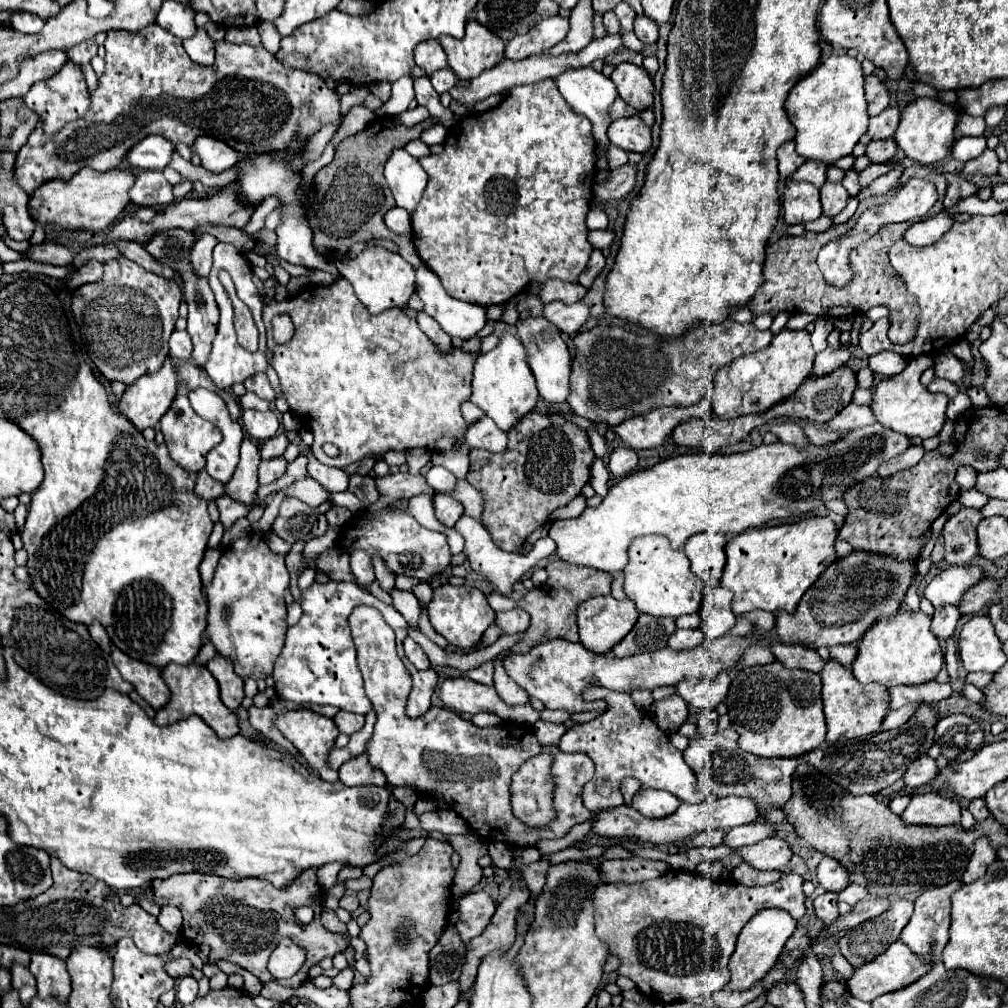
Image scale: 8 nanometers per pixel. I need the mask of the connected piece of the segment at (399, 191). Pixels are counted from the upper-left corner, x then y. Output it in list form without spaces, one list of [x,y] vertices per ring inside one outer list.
[[[403,148],[393,150],[385,164],[385,180],[397,202],[409,214],[415,210],[421,192],[427,186],[427,174],[421,168],[419,160],[407,154]]]

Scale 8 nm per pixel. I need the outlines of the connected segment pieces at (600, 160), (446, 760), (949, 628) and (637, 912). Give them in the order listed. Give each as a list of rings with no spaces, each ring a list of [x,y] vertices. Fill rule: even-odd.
[[[585,66],[585,68],[571,68],[571,70],[565,70],[563,74],[559,74],[555,78],[555,84],[559,88],[559,92],[563,94],[563,98],[569,102],[569,106],[573,106],[575,112],[579,114],[585,114],[591,124],[593,124],[593,138],[595,138],[595,152],[597,152],[597,170],[603,172],[603,170],[609,170],[609,164],[607,164],[607,146],[609,146],[609,138],[607,138],[607,128],[611,124],[609,116],[607,116],[607,110],[609,106],[613,104],[613,100],[617,98],[617,90],[615,90],[615,84],[611,78],[607,78],[605,74],[593,70],[591,66]]]
[[[357,606],[349,616],[349,626],[357,646],[357,662],[365,680],[365,692],[377,712],[375,732],[367,744],[369,762],[383,770],[391,786],[411,784],[417,792],[427,792],[453,806],[479,838],[521,848],[535,846],[539,840],[563,838],[575,824],[591,818],[591,812],[581,800],[581,790],[589,778],[593,778],[595,770],[589,756],[565,756],[557,744],[543,746],[529,726],[501,722],[497,726],[479,728],[449,708],[429,708],[423,716],[409,718],[405,714],[405,704],[411,692],[411,676],[397,656],[393,628],[389,628],[381,612],[371,606]],[[541,752],[555,756],[551,774],[555,778],[557,820],[545,830],[533,830],[517,822],[511,814],[509,780],[525,760]]]
[[[943,606],[941,610],[935,610],[931,630],[939,640],[947,640],[949,636],[953,636],[957,620],[959,620],[957,608],[955,606]]]
[[[669,870],[667,874],[639,882],[639,884],[603,884],[593,894],[595,908],[595,934],[607,944],[609,954],[619,958],[617,974],[631,978],[643,996],[651,1002],[671,1004],[679,1000],[695,1000],[711,996],[715,990],[723,990],[731,978],[729,958],[735,950],[735,940],[741,928],[763,908],[783,908],[795,920],[805,916],[803,878],[799,874],[787,874],[767,886],[741,886],[735,882],[711,882],[691,872]]]

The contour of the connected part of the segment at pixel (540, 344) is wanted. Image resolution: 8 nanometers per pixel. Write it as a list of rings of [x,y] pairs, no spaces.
[[[525,318],[517,322],[517,336],[525,346],[527,352],[527,364],[535,376],[539,396],[547,402],[561,404],[567,400],[569,394],[569,374],[571,374],[571,356],[567,350],[567,344],[561,340],[561,334],[555,326],[545,322],[545,318]]]

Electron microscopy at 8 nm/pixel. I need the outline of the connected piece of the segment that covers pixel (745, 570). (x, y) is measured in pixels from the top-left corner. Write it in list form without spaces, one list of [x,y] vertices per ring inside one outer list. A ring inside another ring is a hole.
[[[813,516],[797,522],[745,530],[733,536],[727,546],[725,574],[721,586],[733,592],[733,612],[747,614],[751,610],[793,612],[797,602],[819,578],[819,574],[837,558],[833,542],[837,538],[837,526],[829,516]]]

